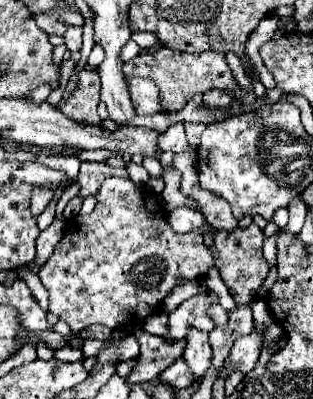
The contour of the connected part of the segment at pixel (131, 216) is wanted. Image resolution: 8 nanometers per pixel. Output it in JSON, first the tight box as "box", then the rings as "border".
{"box":[40,177,270,333],"border":[[[108,177],[98,189],[96,199],[98,203],[90,215],[76,215],[66,221],[64,237],[56,245],[46,265],[40,269],[42,285],[50,295],[50,313],[66,321],[72,333],[80,333],[96,323],[110,329],[140,323],[148,315],[158,313],[162,299],[166,297],[166,293],[170,293],[172,287],[176,287],[184,279],[206,277],[210,269],[216,269],[220,275],[230,275],[230,271],[232,275],[244,275],[244,281],[254,281],[254,291],[262,287],[270,271],[270,265],[262,255],[264,231],[256,223],[250,223],[244,229],[236,227],[230,233],[226,233],[224,229],[216,229],[214,249],[218,251],[218,255],[214,257],[212,247],[204,243],[204,229],[192,229],[184,235],[172,231],[160,203],[156,201],[156,207],[148,207],[148,197],[144,195],[144,189],[128,179]]]}

